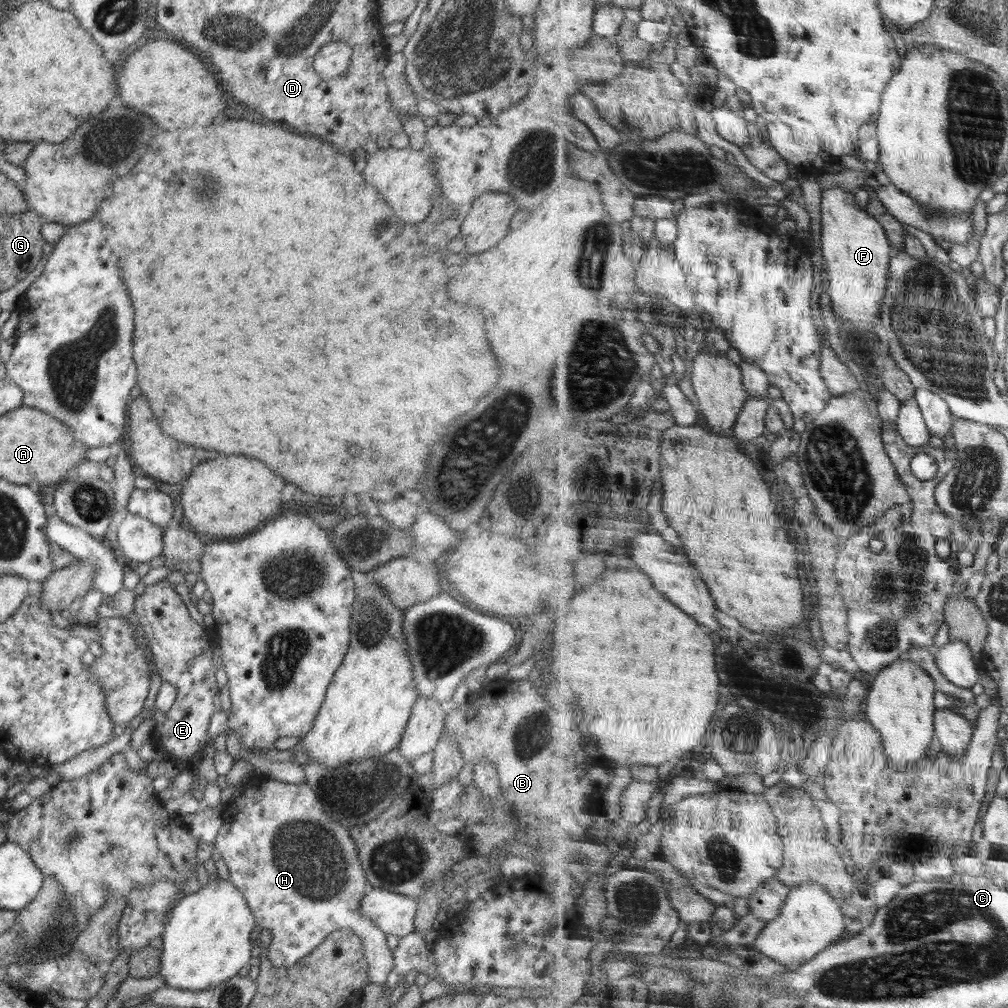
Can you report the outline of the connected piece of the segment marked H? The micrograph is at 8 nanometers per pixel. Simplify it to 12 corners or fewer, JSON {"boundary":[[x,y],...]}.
{"boundary":[[304,783],[225,804],[214,844],[274,967],[331,932],[393,965],[357,846]]}

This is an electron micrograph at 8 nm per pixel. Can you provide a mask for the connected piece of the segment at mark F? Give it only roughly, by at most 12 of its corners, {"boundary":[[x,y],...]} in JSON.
{"boundary":[[830,188],[822,249],[833,308],[882,331],[895,257],[885,225]]}

